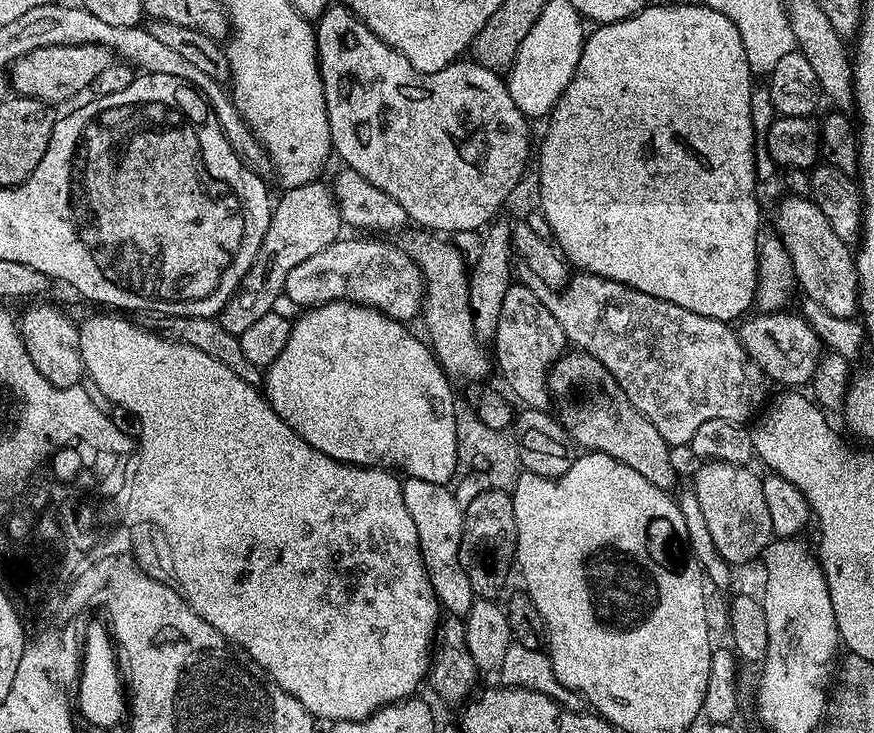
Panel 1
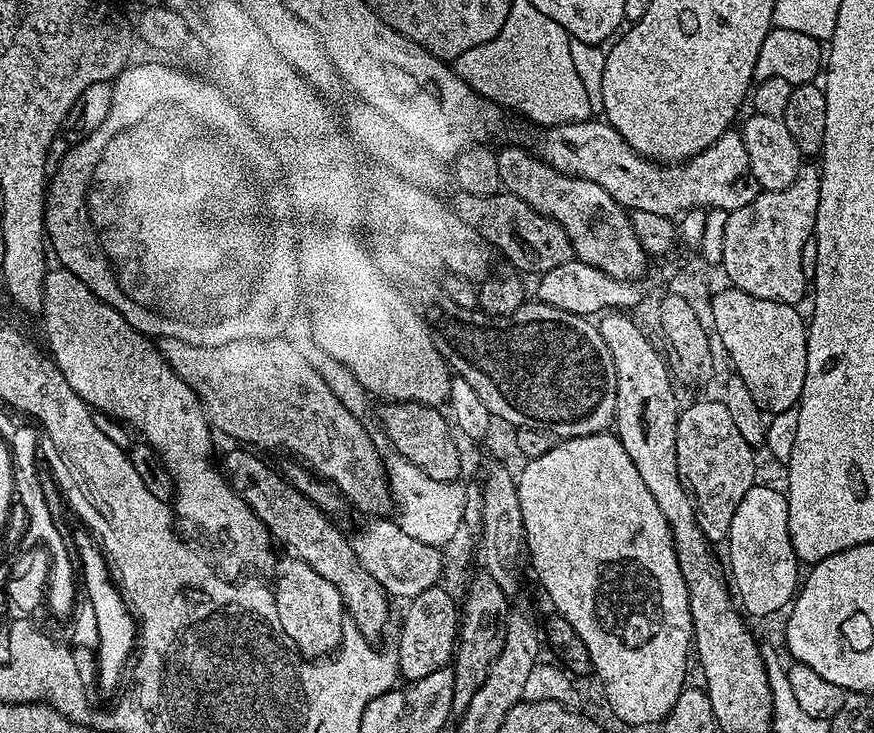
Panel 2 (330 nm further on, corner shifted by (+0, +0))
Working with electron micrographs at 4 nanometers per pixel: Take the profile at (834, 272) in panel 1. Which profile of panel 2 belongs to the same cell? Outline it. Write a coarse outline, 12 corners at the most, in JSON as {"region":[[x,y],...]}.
{"region":[[820,169],[728,213],[729,285],[799,305]]}

